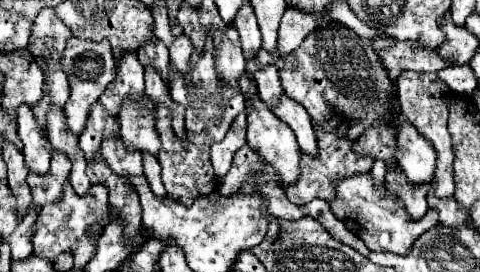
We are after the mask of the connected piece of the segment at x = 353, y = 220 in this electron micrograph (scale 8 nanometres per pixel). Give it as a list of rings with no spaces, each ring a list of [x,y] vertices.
[[[357,175],[349,179],[335,181],[337,189],[337,201],[331,205],[331,211],[335,213],[337,219],[345,223],[345,227],[355,233],[371,251],[391,251],[397,255],[405,255],[411,251],[413,243],[431,229],[433,225],[439,223],[437,211],[429,209],[423,219],[411,221],[407,213],[401,213],[401,205],[393,201],[391,197],[385,195],[385,191],[375,189],[371,175]]]

